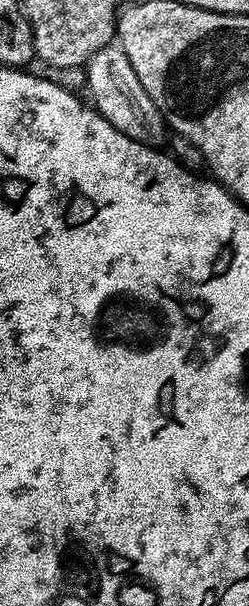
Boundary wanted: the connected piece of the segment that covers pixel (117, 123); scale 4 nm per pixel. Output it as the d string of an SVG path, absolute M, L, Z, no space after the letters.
M111 44L96 51L85 65L85 85L92 94L93 107L116 130L121 130L128 138L144 145L161 147L168 134L168 127L154 100L142 87L138 74L134 73L130 60L119 45Z

